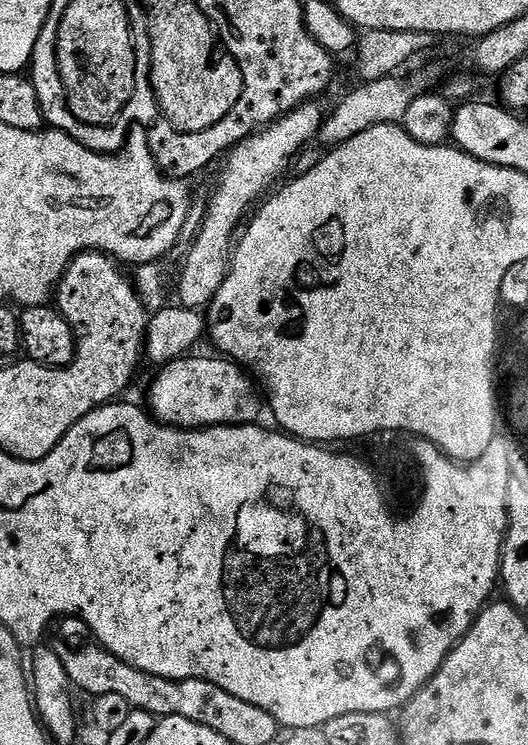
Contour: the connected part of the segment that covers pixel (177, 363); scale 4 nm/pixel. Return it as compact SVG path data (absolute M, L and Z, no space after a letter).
M220 356L194 357L181 357L159 371L150 392L149 406L158 420L172 427L205 428L252 424L261 419L260 412L264 407L261 393L255 381L246 372L244 374L235 361Z

